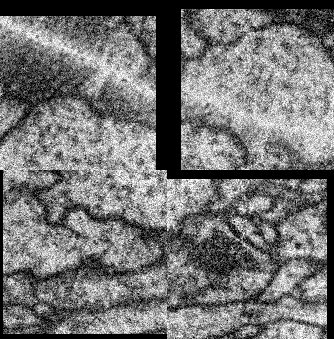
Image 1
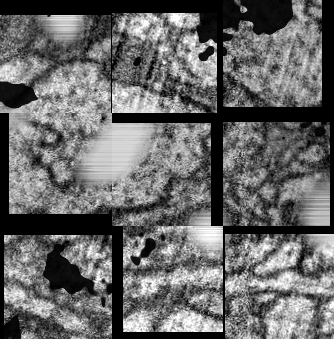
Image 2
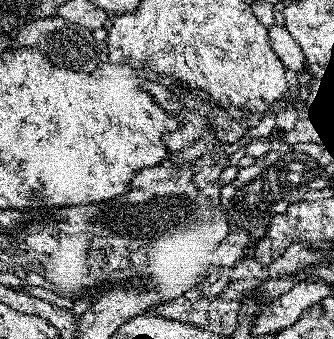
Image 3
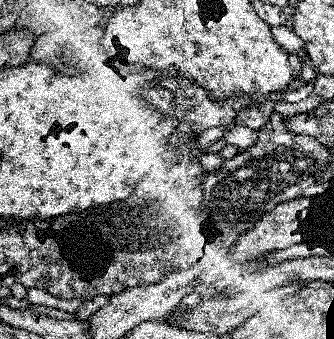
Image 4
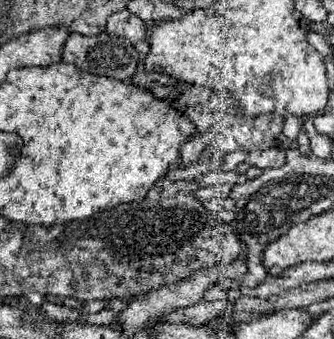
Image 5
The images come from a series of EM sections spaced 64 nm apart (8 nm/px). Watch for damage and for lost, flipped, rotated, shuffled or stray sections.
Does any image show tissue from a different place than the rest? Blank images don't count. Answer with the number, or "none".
none

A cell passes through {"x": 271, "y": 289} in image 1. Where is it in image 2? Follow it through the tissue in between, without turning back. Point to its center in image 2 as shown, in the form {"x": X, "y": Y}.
{"x": 289, "y": 255}

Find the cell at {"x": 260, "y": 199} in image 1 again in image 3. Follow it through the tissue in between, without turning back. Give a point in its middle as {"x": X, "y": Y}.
{"x": 211, "y": 174}

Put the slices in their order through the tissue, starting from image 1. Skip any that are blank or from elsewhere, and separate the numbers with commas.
1, 2, 3, 4, 5

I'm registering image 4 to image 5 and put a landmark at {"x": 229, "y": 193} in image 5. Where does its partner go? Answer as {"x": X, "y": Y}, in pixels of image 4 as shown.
{"x": 199, "y": 177}

